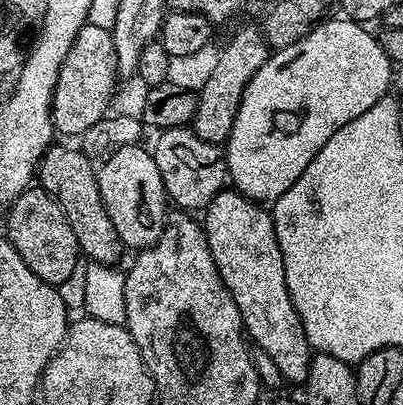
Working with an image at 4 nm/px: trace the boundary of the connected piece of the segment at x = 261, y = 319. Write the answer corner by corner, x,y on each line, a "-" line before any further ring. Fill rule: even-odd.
223,189
209,207
205,208
206,223
204,230
210,246
212,257
216,261
216,269
228,289
232,293
232,301
240,309
242,326
249,338
270,358
270,363
290,383
305,384
312,358
310,342
306,340
304,325
300,321
294,302
290,299
290,290
286,285
286,270
283,267
282,250
274,233
274,216
265,206
255,200
247,199
236,189

